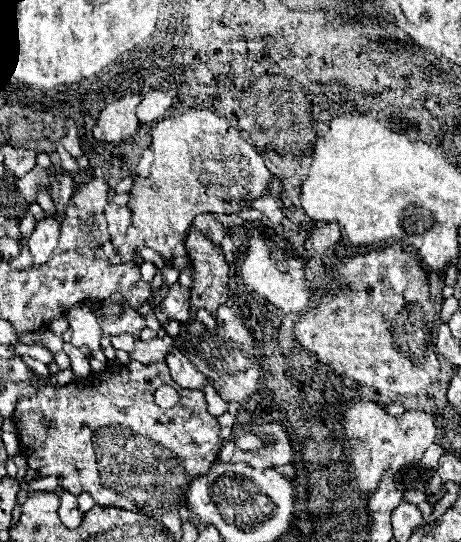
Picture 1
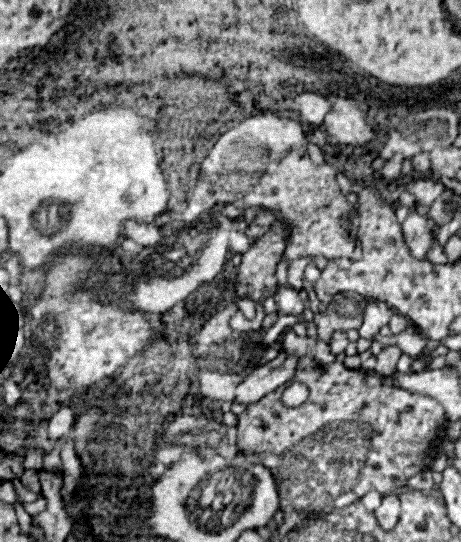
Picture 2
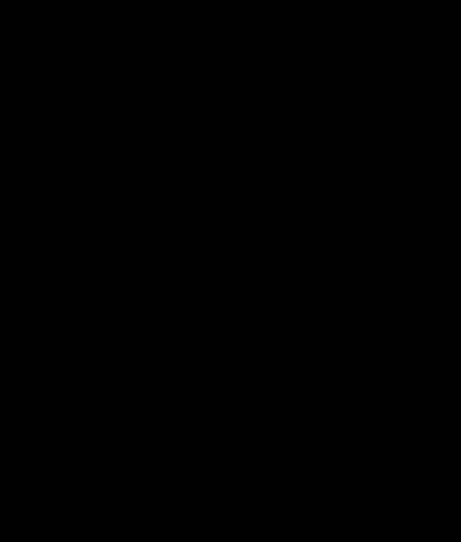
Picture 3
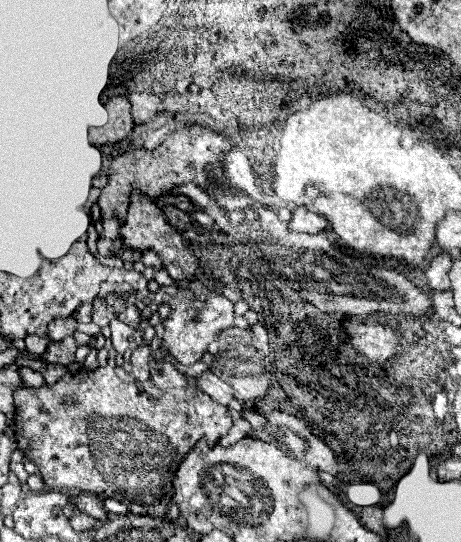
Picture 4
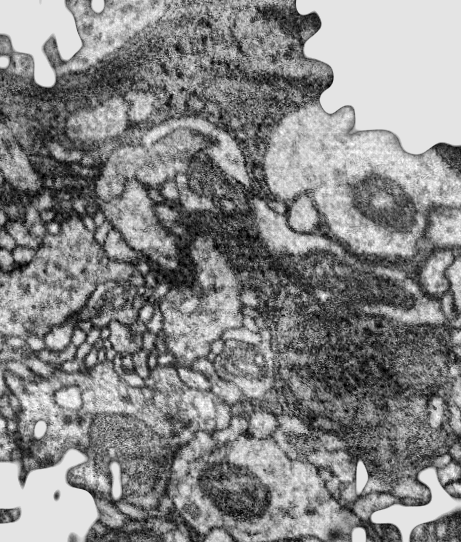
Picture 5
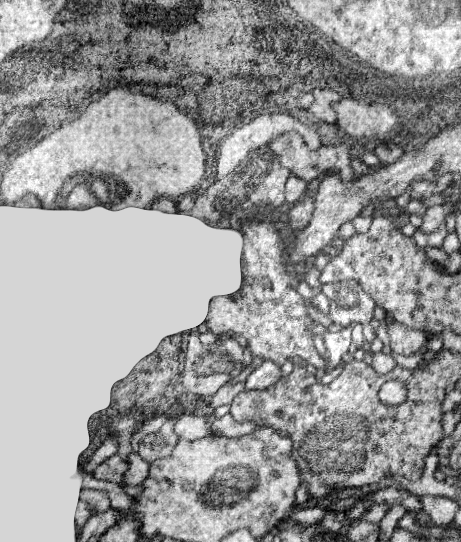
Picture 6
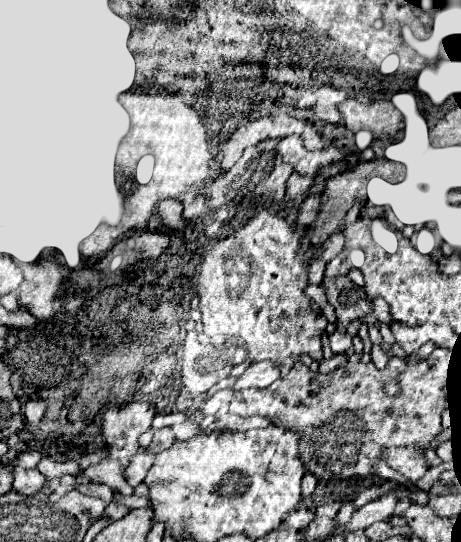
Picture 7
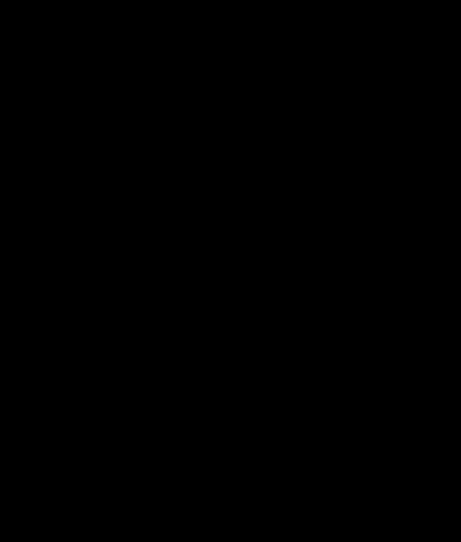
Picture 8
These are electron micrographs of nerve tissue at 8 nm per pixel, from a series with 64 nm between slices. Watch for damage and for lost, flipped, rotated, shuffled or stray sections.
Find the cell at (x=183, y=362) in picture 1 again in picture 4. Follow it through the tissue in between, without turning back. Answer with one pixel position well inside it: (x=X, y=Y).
(x=208, y=383)

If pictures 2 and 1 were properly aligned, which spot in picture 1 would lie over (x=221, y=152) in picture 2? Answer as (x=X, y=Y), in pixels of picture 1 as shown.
(x=239, y=152)

